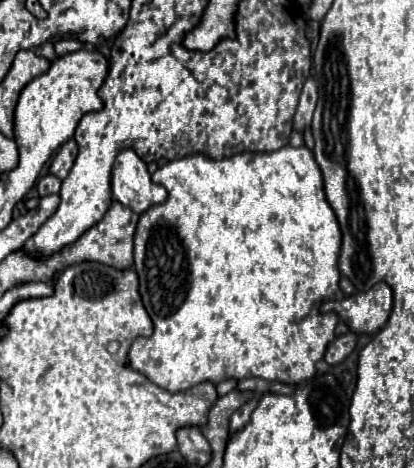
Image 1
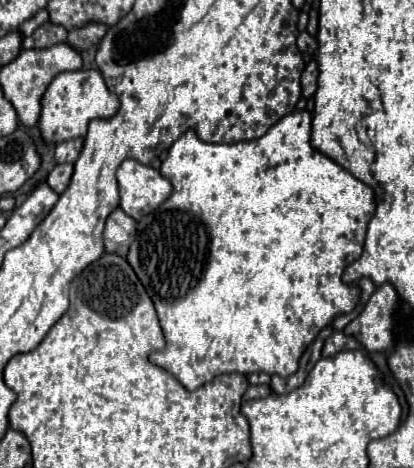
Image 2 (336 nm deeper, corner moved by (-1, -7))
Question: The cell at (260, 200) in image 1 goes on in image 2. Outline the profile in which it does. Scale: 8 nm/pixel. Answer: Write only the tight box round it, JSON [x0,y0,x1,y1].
[127,110,375,390]

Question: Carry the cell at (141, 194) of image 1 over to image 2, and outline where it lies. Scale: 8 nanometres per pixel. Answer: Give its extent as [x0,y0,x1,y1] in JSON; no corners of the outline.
[117,160,173,220]

